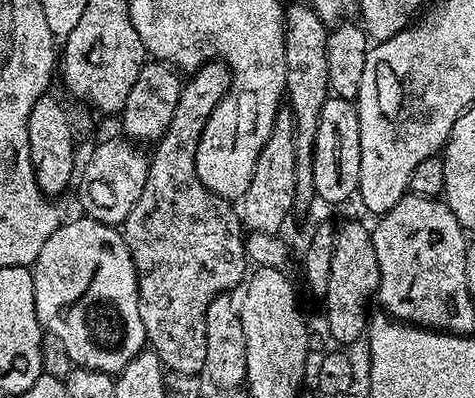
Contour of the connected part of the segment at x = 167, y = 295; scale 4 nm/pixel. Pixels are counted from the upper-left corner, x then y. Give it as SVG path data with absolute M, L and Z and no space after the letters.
M211 59L205 65L198 67L188 79L191 80L186 80L183 83L183 88L177 101L177 109L173 109L173 121L169 121L169 129L165 129L163 136L154 144L153 150L155 152L150 152L149 173L145 177L145 189L141 189L141 197L137 197L137 205L133 205L133 210L129 212L129 217L125 217L125 221L121 225L121 230L123 232L123 240L129 249L131 260L135 266L135 276L139 279L141 321L145 325L145 333L147 334L150 350L157 353L157 357L162 361L167 371L199 375L205 368L205 313L209 309L209 301L213 301L213 297L217 297L218 295L226 295L234 292L236 290L234 287L237 286L236 288L238 288L244 282L245 276L248 274L247 267L249 268L249 260L246 255L246 245L244 243L245 224L240 212L237 210L236 204L232 200L210 191L201 181L201 177L197 177L197 169L195 168L197 145L201 141L201 133L205 129L205 125L209 121L213 109L217 109L217 105L227 96L227 92L231 90L231 70L227 68L227 64L223 60Z

